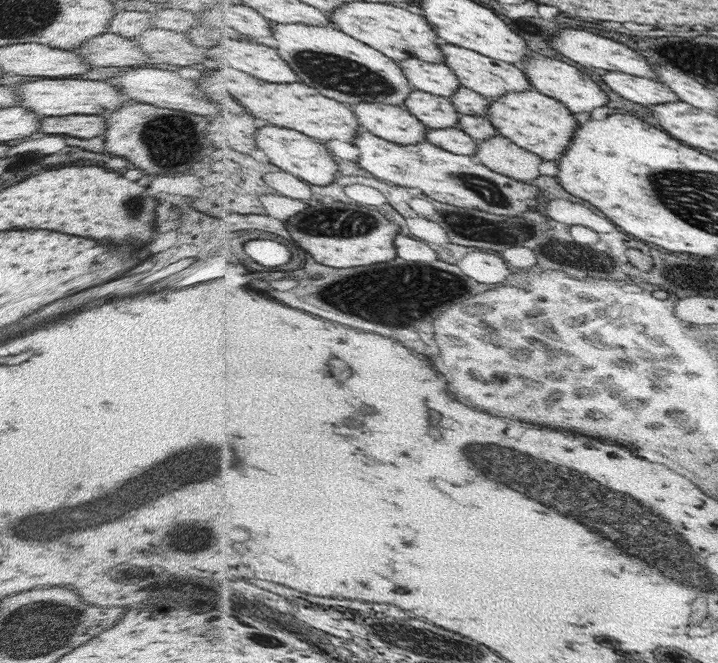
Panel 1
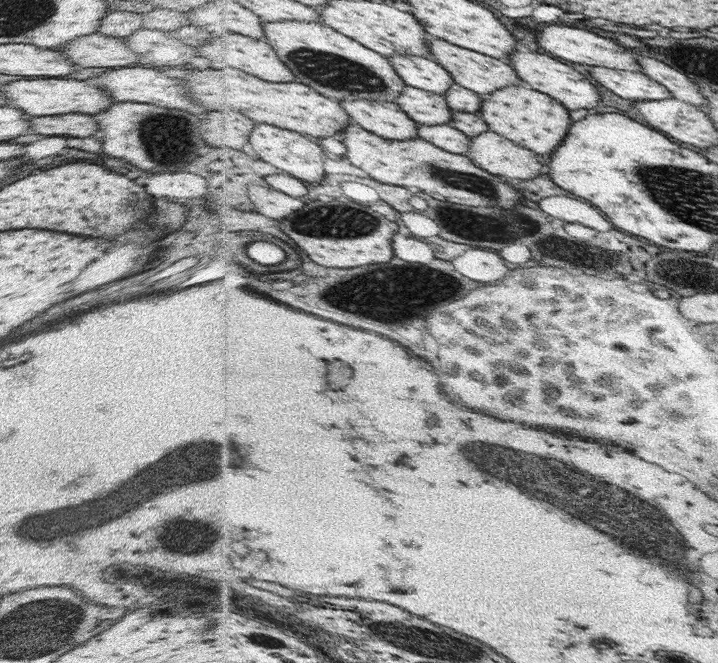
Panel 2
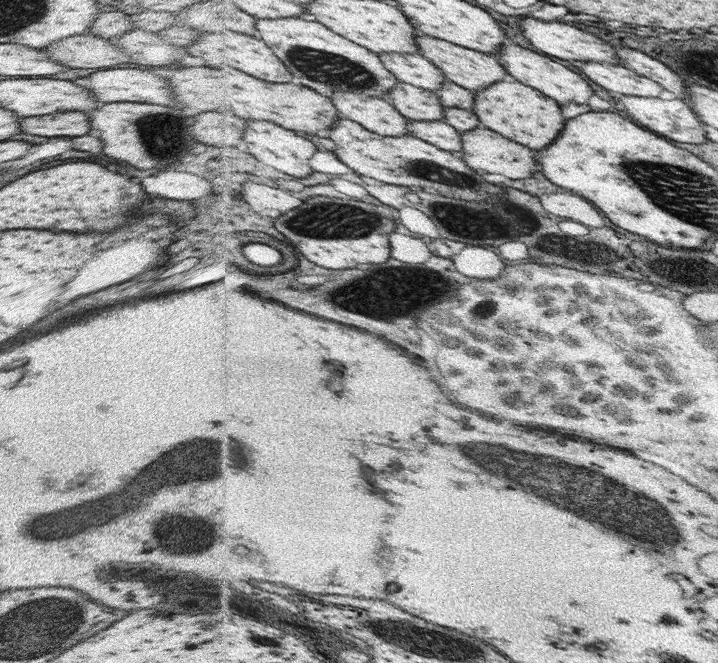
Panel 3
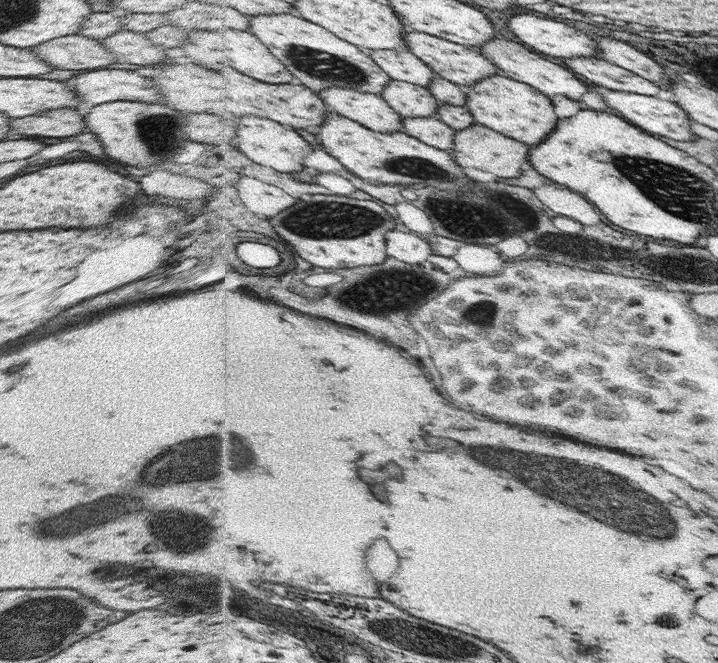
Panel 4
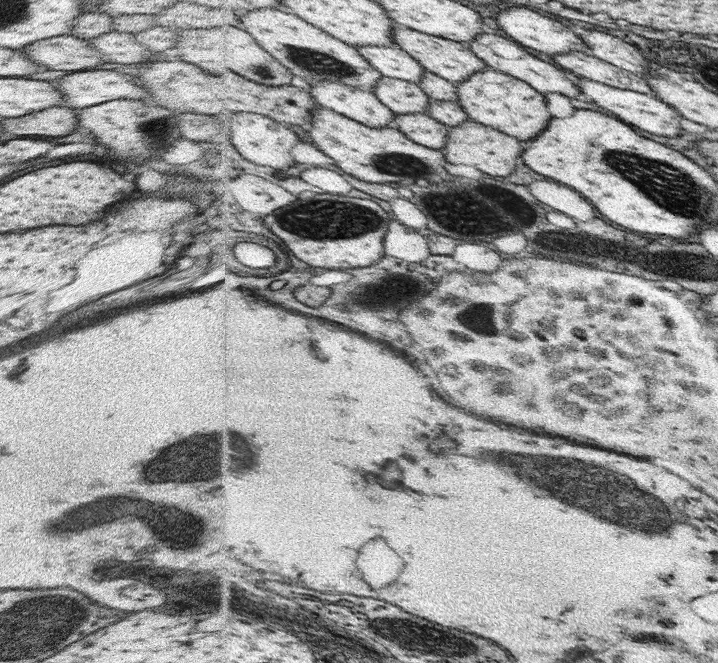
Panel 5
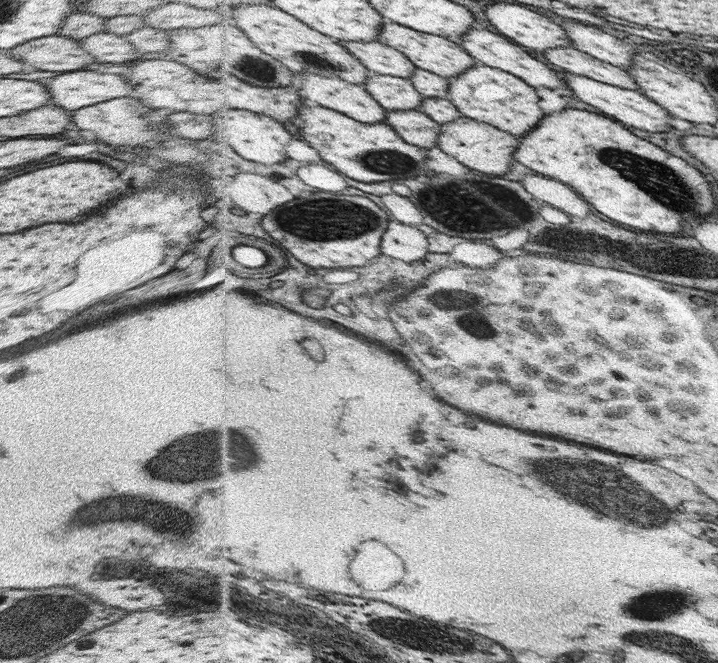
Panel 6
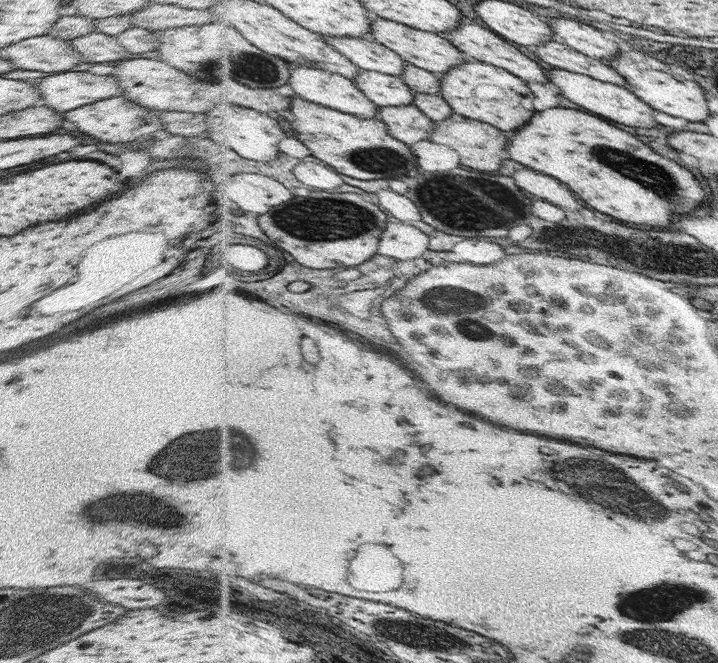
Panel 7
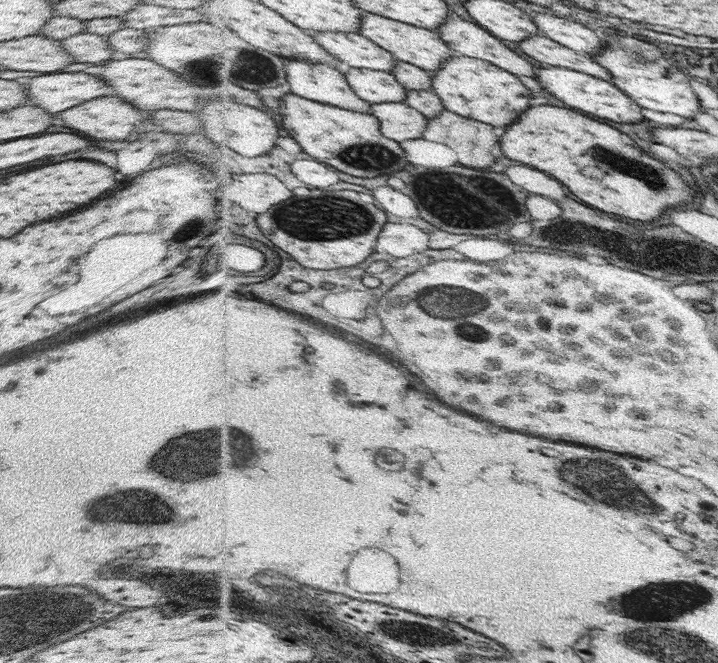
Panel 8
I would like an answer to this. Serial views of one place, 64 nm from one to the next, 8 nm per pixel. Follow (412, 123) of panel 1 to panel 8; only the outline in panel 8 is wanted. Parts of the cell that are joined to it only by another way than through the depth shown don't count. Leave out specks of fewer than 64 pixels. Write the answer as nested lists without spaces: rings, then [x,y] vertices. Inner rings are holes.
[[[286,59],[288,82],[291,92],[317,100],[324,104],[336,105],[347,109],[356,109],[360,112],[372,113],[372,103],[364,100],[353,88],[347,79],[346,72],[328,63],[315,63],[306,59]]]

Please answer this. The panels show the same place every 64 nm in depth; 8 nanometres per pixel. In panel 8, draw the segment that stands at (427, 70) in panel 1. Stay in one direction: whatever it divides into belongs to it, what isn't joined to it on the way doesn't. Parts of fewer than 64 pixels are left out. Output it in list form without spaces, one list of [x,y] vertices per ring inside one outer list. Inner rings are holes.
[[[313,31],[312,35],[350,67],[392,73],[400,62],[392,52],[362,33]]]

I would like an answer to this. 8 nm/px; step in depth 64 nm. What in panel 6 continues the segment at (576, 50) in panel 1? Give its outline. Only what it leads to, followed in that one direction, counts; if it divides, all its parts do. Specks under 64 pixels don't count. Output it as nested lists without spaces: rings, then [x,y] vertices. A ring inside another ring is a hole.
[[[496,2],[484,10],[490,24],[500,35],[530,50],[573,47],[568,35],[555,21],[522,4]]]

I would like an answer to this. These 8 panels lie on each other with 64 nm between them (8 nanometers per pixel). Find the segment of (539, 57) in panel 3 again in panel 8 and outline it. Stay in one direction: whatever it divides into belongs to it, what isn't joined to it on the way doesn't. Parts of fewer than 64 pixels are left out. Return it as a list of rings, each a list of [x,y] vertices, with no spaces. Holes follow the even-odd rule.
[[[449,18],[438,31],[458,54],[488,61],[515,73],[535,78],[534,66],[506,47],[492,33],[468,20]]]

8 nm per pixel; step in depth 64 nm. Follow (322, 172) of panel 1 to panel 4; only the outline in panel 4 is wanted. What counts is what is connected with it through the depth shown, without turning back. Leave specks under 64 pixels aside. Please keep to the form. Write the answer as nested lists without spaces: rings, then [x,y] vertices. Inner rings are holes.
[[[256,115],[238,117],[238,119],[239,135],[236,145],[252,161],[287,174],[298,173],[304,170],[304,167],[308,167],[305,156],[312,147],[302,134],[296,132],[296,129]]]

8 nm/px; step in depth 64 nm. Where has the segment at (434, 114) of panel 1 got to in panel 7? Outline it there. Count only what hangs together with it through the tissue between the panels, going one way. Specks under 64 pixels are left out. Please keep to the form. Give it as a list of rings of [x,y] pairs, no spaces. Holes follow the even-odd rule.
[[[363,70],[355,78],[359,89],[381,107],[406,106],[415,104],[416,93],[401,76],[385,72]]]

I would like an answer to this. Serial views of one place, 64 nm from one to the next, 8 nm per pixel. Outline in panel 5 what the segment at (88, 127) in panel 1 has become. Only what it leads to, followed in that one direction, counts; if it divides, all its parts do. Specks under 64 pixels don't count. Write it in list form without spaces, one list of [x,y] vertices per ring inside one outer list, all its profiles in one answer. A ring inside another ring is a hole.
[[[51,106],[22,118],[2,120],[1,125],[2,132],[8,136],[3,140],[12,136],[66,136],[78,126],[78,118],[72,108]]]

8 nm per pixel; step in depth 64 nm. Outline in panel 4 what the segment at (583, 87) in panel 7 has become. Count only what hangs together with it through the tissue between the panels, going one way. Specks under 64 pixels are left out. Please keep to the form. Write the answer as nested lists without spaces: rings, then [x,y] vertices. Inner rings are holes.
[[[594,83],[589,85],[589,90],[596,91],[612,110],[616,110],[618,116],[643,129],[646,133],[658,134],[658,136],[666,136],[666,138],[681,141],[690,141],[697,137],[690,131],[690,125],[688,125],[690,116],[675,101],[665,101],[642,93],[612,90]]]

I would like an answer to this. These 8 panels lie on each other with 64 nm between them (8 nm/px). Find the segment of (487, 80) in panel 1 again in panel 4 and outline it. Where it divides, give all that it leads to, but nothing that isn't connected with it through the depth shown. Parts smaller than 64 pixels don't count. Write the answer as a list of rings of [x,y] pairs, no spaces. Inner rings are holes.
[[[409,29],[407,32],[407,46],[409,46],[410,51],[416,53],[416,56],[427,62],[440,77],[451,80],[460,86],[470,86],[483,78],[502,74],[496,68],[496,65],[478,49],[458,44],[456,41]]]

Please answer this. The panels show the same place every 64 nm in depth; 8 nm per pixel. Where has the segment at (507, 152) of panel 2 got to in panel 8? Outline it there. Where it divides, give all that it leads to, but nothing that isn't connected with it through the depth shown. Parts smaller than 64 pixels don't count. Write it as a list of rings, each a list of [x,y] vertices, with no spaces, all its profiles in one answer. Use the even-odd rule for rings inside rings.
[[[446,109],[442,114],[431,118],[423,137],[426,140],[451,146],[459,154],[460,164],[469,168],[486,171],[495,164],[496,158],[492,152],[496,152],[494,146],[498,146],[499,136],[494,134],[492,125],[466,118]]]

